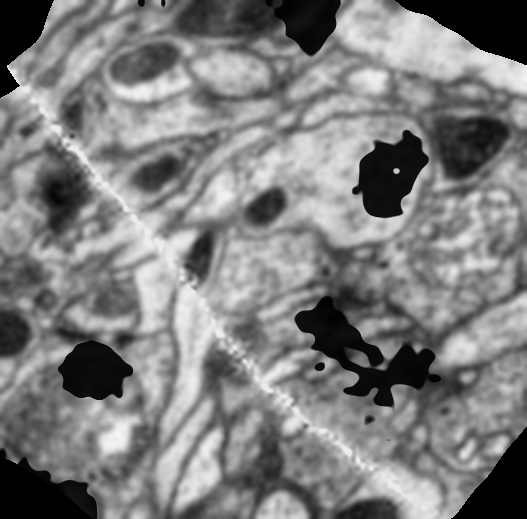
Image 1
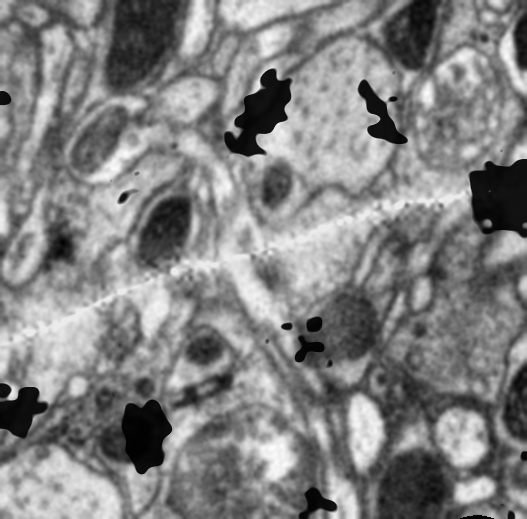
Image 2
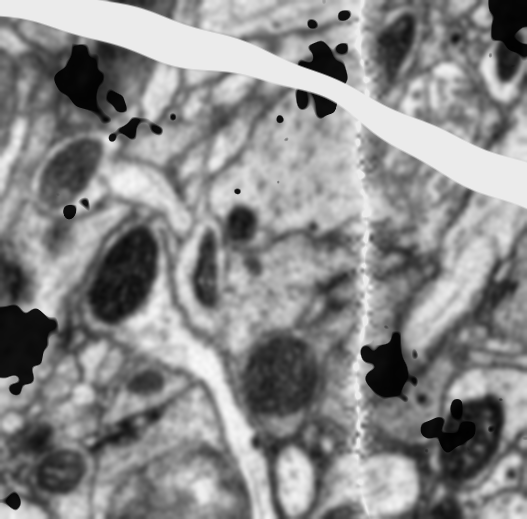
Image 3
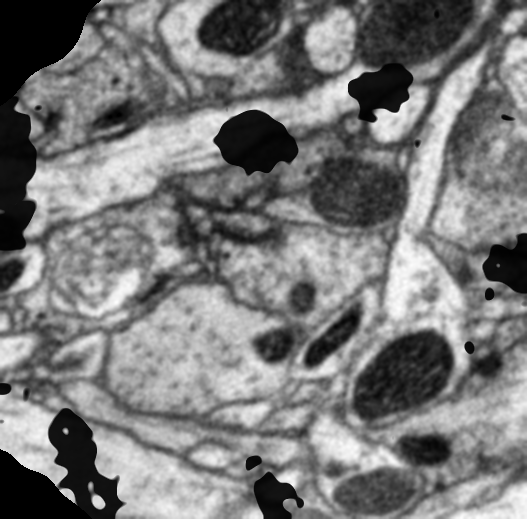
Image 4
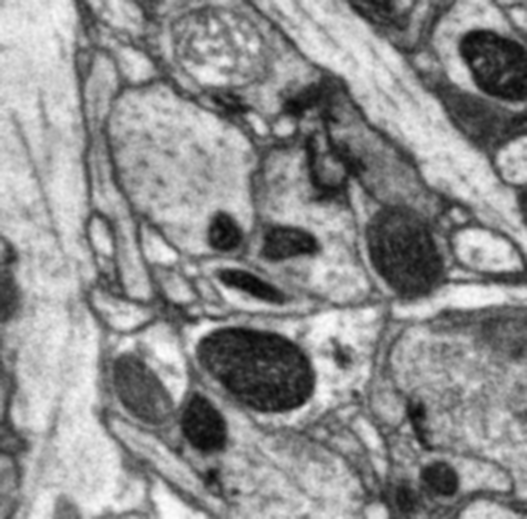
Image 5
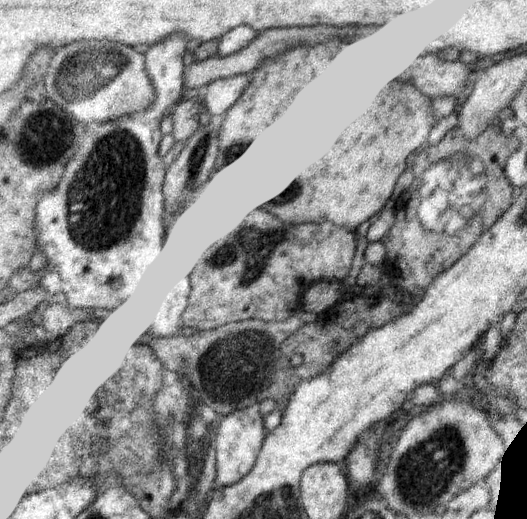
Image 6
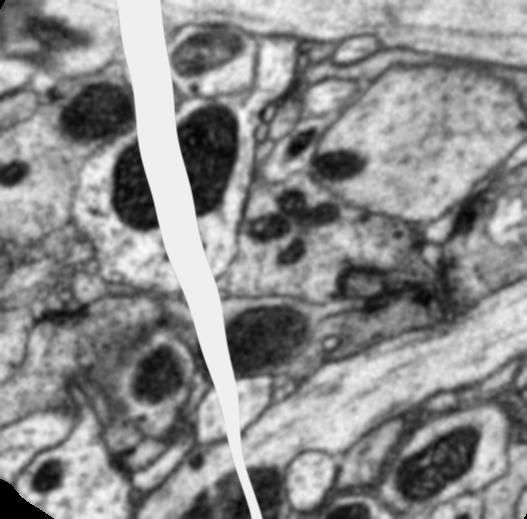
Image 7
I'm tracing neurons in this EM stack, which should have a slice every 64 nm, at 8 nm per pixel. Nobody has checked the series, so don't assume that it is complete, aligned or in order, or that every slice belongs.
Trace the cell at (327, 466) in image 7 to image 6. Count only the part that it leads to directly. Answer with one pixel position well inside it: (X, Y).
(325, 498)

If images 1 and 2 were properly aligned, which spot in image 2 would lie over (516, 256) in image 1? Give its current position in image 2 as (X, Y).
(512, 97)

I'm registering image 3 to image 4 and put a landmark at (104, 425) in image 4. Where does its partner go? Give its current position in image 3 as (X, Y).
(334, 23)

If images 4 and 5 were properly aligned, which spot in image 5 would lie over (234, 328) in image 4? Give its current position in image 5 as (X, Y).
(228, 192)

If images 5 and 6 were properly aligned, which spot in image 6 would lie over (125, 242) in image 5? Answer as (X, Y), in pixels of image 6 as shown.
(238, 63)

